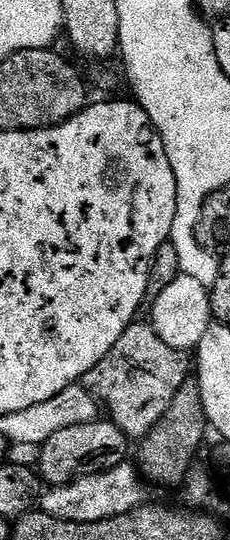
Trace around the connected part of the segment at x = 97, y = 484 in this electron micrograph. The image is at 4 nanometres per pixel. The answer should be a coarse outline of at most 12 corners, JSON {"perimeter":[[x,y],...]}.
{"perimeter":[[134,465],[50,487],[41,510],[70,522],[144,505]]}

